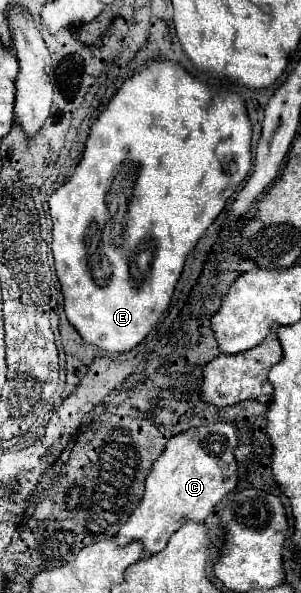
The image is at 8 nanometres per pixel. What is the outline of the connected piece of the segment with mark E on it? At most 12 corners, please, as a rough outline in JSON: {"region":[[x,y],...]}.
{"region":[[148,62],[48,200],[64,312],[130,352],[252,166],[238,94]]}

